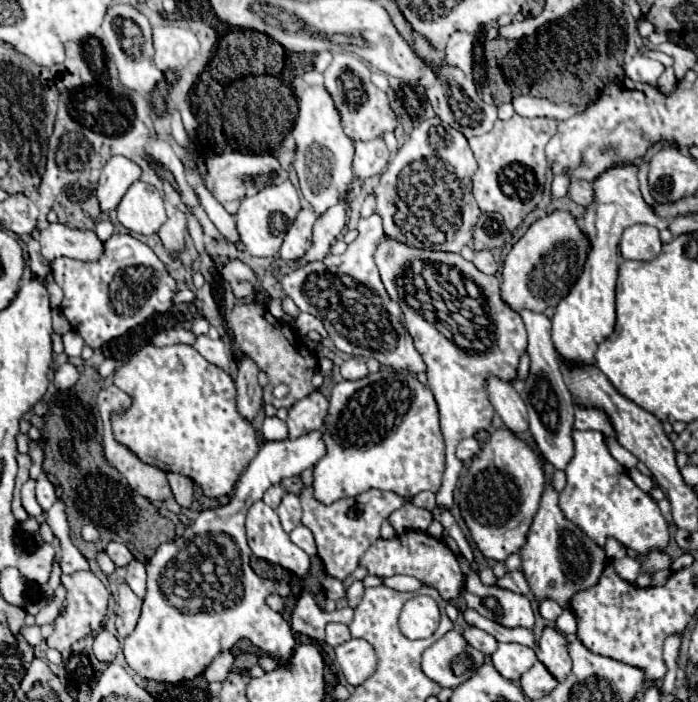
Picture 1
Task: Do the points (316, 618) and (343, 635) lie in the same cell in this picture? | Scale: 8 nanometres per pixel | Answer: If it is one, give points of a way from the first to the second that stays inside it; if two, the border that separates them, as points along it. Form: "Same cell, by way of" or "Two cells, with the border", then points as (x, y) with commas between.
Two cells, with the border (324, 643), (325, 627), (329, 623), (337, 622), (348, 626)

